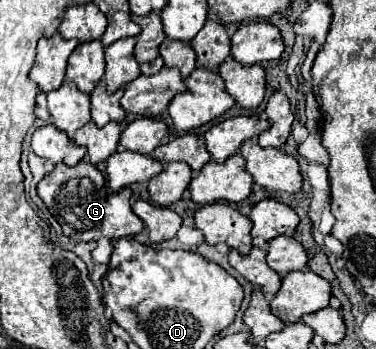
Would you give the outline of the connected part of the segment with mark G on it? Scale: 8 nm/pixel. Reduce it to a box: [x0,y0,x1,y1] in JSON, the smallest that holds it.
[37,160,143,242]

